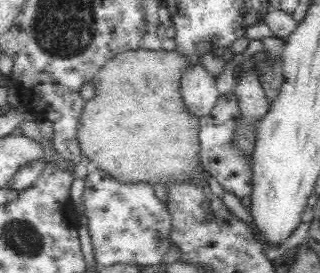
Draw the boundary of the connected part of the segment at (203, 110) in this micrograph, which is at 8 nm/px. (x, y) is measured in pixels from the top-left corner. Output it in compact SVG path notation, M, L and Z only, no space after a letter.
M201 65L186 68L181 78L180 94L186 111L197 120L209 116L221 99L216 78Z

